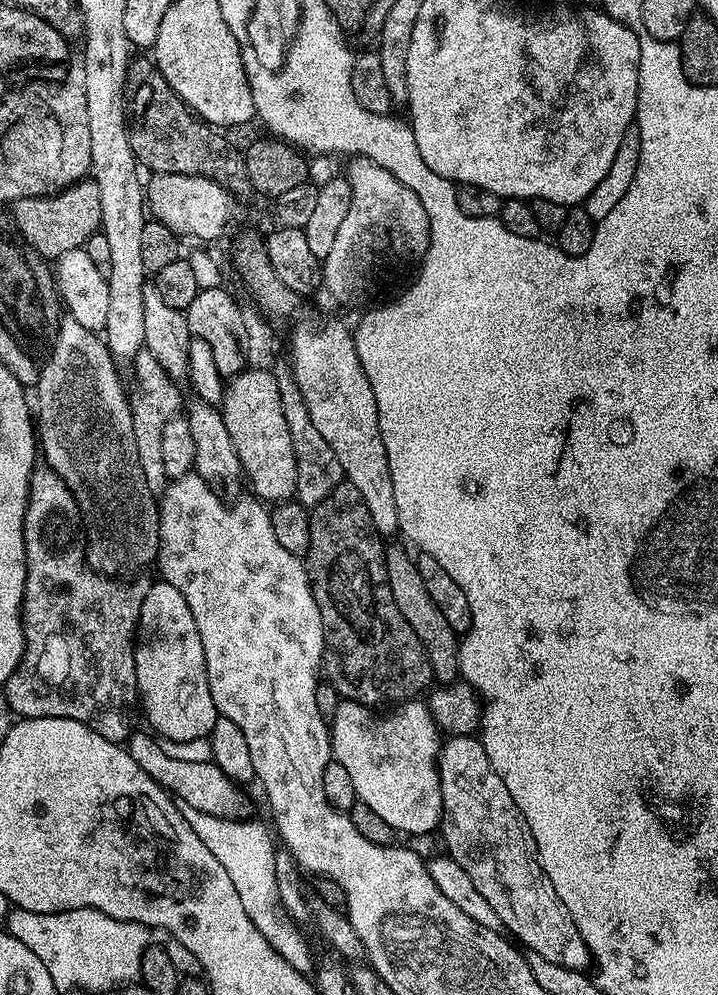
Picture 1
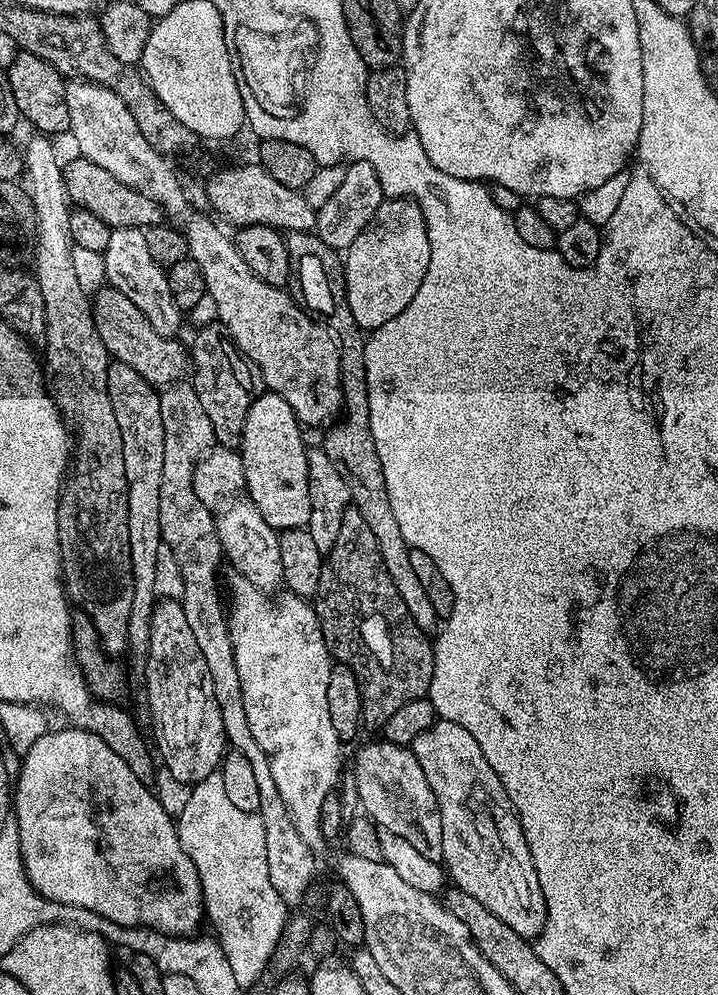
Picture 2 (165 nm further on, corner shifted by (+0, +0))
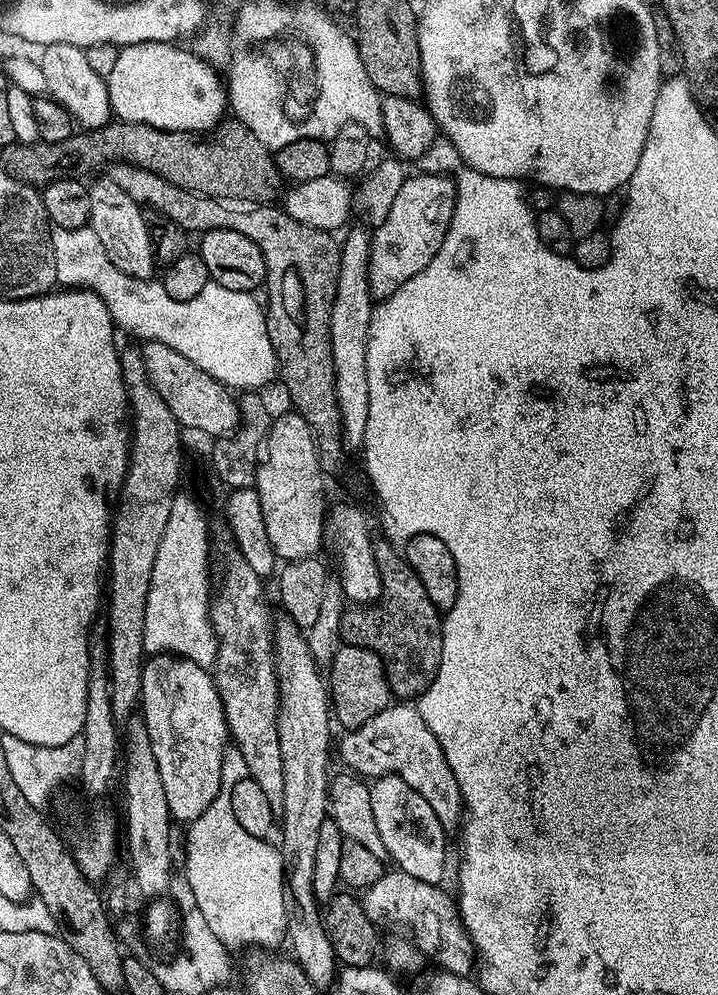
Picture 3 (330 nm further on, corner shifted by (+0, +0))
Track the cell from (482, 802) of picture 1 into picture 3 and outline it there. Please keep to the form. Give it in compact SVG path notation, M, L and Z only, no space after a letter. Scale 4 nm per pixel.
M396 702L374 714L370 722L343 733L340 756L361 777L375 778L385 774L400 776L411 788L430 802L438 822L445 826L459 825L462 820L462 801L458 782L442 754L442 746L434 738L430 726L420 717L419 707L408 702Z

